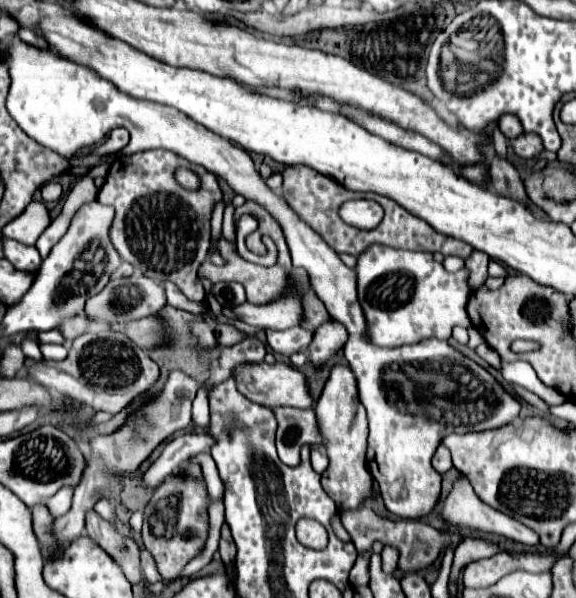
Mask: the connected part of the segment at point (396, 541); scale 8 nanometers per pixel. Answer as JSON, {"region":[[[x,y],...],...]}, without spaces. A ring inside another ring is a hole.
{"region":[[[361,507],[355,511],[343,511],[341,513],[343,527],[351,535],[357,553],[360,554],[372,548],[373,541],[381,541],[383,545],[391,545],[399,551],[399,571],[403,573],[415,573],[425,567],[429,567],[443,549],[457,547],[463,541],[463,535],[457,531],[439,531],[427,523],[415,521],[415,519],[383,519],[379,517],[371,507]]]}

